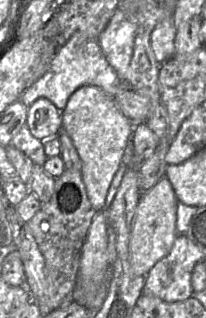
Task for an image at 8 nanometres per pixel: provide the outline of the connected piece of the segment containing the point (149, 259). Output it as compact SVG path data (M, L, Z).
M165 176L151 189L141 193L129 241L130 264L134 275L146 277L154 265L171 250L178 236L177 201L174 189Z

